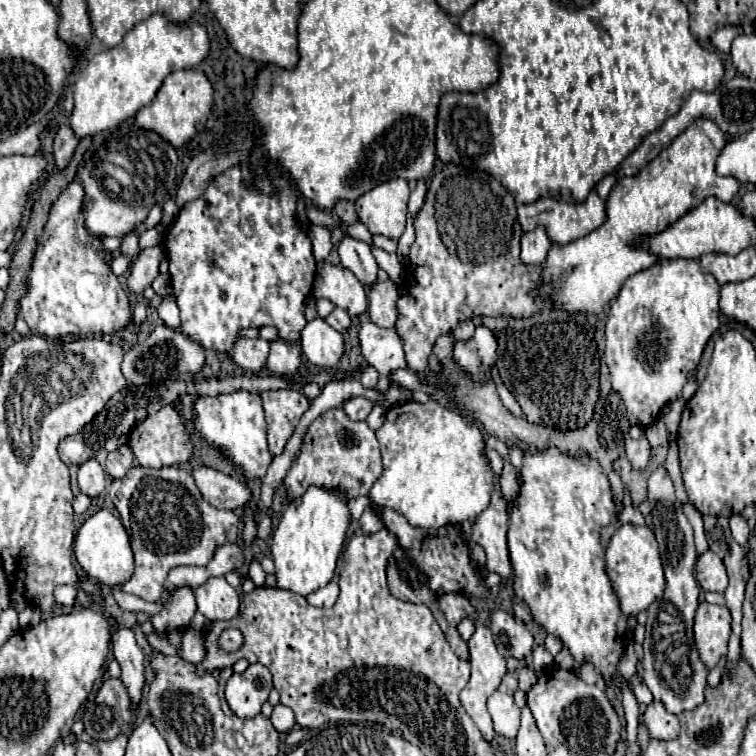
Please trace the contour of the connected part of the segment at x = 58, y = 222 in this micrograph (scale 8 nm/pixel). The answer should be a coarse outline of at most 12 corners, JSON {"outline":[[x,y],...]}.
{"outline":[[84,187],[52,205],[20,317],[34,333],[126,327],[112,257],[84,229]]}

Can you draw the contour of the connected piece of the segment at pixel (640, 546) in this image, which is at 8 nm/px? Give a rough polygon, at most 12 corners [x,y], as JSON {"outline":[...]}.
{"outline":[[622,525],[606,571],[624,615],[662,597],[666,579],[648,525]]}

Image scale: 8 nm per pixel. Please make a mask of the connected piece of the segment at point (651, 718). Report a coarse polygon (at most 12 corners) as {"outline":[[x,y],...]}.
{"outline":[[660,701],[644,711],[644,725],[652,739],[668,741],[680,733],[676,715]]}

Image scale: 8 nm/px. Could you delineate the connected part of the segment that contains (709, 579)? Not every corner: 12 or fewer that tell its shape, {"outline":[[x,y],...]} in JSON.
{"outline":[[710,549],[698,555],[696,579],[704,591],[724,593],[728,575]]}

